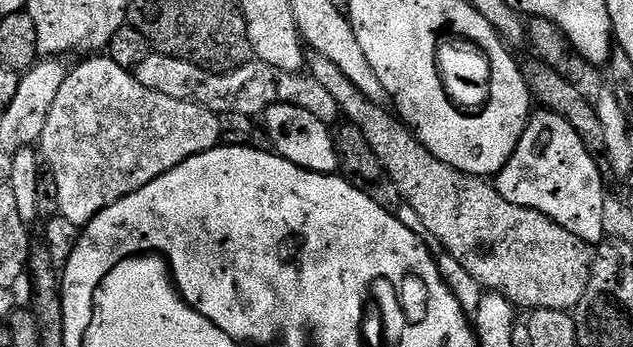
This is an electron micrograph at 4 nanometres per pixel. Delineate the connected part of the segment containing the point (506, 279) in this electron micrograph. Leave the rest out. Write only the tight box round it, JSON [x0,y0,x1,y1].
[308,52,595,311]

